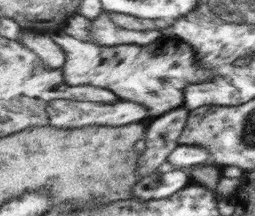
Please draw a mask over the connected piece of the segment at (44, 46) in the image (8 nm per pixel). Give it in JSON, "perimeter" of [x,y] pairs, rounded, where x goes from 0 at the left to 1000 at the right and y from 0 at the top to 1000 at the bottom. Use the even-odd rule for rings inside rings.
{"perimeter":[[[90,134],[78,157],[78,199],[110,222],[176,287],[192,319],[239,319],[263,287],[263,250],[204,185],[196,157],[161,153],[153,139]]]}

